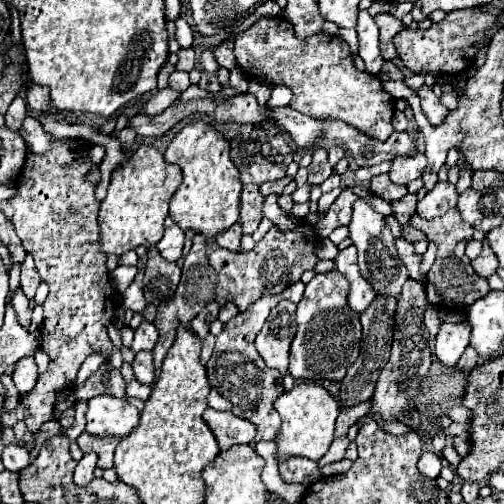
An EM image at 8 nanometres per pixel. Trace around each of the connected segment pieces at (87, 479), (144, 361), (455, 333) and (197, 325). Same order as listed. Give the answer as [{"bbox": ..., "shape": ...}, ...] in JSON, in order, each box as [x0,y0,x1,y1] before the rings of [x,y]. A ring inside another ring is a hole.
[{"bbox":[74,454,96,486],"shape":[[[84,454],[84,458],[78,462],[76,472],[74,472],[74,482],[78,486],[88,486],[94,478],[94,468],[96,468],[96,456],[94,454]]]},{"bbox":[132,352,154,386],"shape":[[[138,352],[134,362],[132,362],[136,380],[142,384],[152,386],[154,384],[154,360],[152,360],[152,352]]]},{"bbox":[436,324,470,366],"shape":[[[442,324],[436,336],[436,356],[446,366],[456,366],[470,346],[470,324]]]},{"bbox":[190,302,218,340],"shape":[[[210,302],[210,304],[190,322],[192,332],[194,332],[200,340],[204,340],[204,338],[208,336],[208,326],[210,326],[210,322],[212,322],[214,318],[218,318],[218,304],[216,304],[216,302]]]}]

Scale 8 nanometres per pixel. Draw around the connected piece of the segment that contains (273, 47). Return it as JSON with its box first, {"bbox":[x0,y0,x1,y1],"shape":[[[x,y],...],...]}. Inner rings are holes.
{"bbox":[234,18,394,142],"shape":[[[260,18],[236,38],[234,54],[246,78],[258,78],[272,86],[288,86],[294,94],[290,106],[306,116],[342,120],[380,142],[388,140],[394,132],[394,98],[382,88],[378,76],[354,68],[350,48],[338,36],[320,32],[310,40],[298,40],[286,18]]]}

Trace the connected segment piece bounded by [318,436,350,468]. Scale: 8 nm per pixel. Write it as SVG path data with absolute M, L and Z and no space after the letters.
M344 436L344 438L336 438L336 440L332 442L330 450L326 452L326 456L324 456L324 458L318 462L318 466L322 468L324 464L330 464L330 462L342 460L342 458L344 458L344 454L346 454L346 450L348 450L348 444L350 444L348 436Z

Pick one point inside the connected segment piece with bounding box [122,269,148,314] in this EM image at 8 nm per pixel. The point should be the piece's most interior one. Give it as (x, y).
(133, 299)

